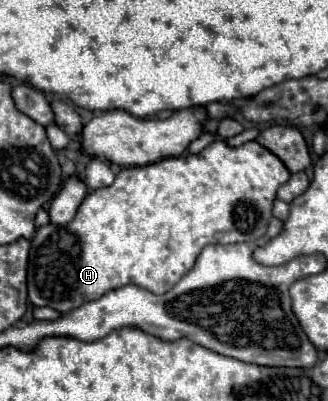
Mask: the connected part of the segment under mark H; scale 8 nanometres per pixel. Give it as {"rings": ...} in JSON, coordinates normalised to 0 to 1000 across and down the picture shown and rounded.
{"rings":[[[659,349],[610,384],[500,394],[451,414],[372,419],[341,464],[274,479],[244,509],[226,549],[195,564],[140,559],[110,574],[85,648],[85,743],[104,763],[146,763],[213,778],[256,753],[293,748],[329,723],[415,708],[470,733],[500,733],[573,678],[628,608],[768,603],[811,579],[829,544],[841,474],[884,444],[884,429],[780,354],[726,369]]]}

